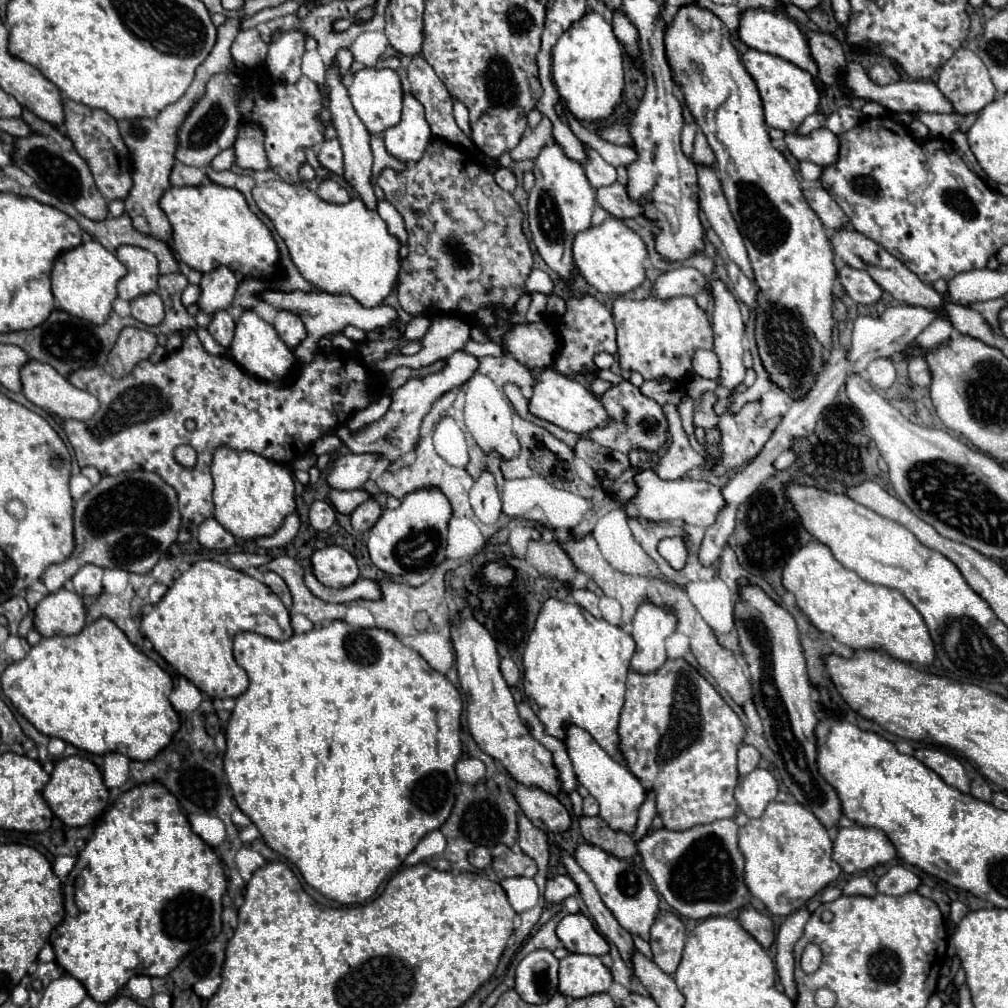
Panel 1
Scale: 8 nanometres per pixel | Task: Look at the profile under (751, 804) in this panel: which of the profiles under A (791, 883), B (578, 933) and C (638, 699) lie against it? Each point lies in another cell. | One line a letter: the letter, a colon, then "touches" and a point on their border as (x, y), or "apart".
A: touches (764, 809)
B: apart
C: touches (734, 791)

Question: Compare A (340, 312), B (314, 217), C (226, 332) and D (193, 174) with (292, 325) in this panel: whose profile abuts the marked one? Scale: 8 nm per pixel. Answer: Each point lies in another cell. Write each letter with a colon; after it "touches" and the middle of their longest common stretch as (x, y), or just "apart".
A: touches (301, 321)
B: apart
C: apart
D: apart

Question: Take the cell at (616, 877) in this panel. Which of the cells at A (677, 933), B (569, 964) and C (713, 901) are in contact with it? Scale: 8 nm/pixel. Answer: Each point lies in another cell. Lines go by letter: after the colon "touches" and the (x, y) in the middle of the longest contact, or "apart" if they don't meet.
A: touches (652, 925)
B: apart
C: touches (650, 879)

